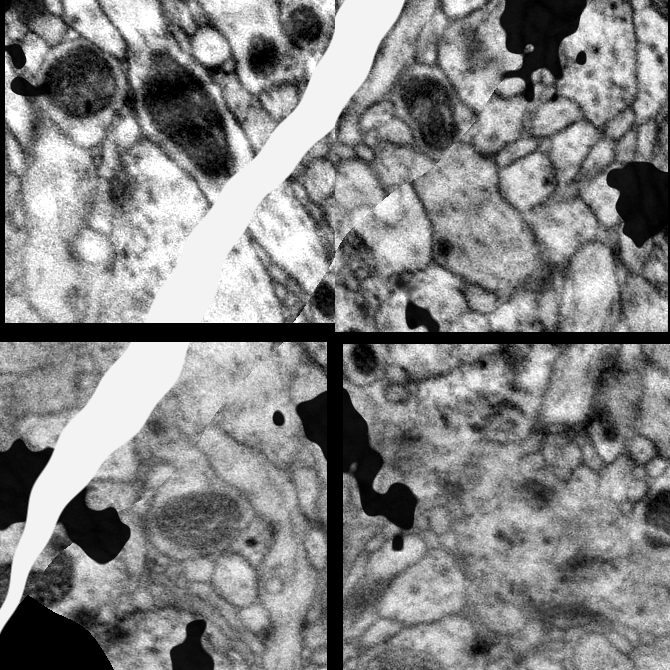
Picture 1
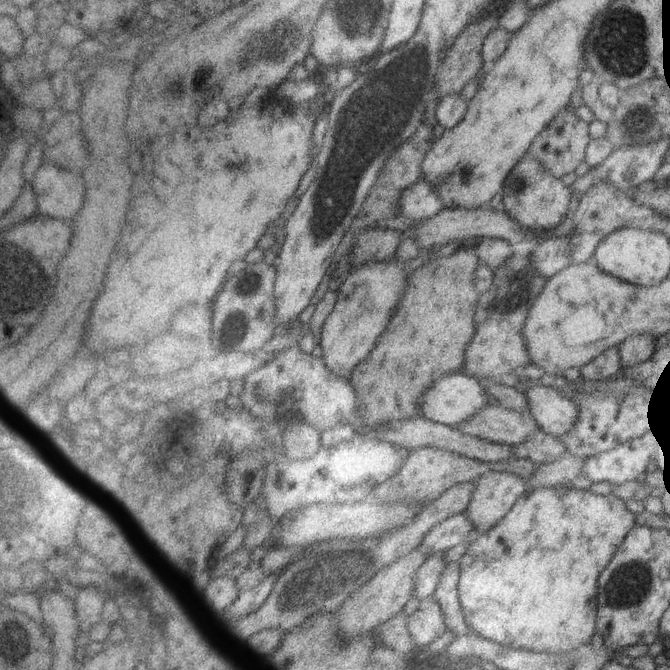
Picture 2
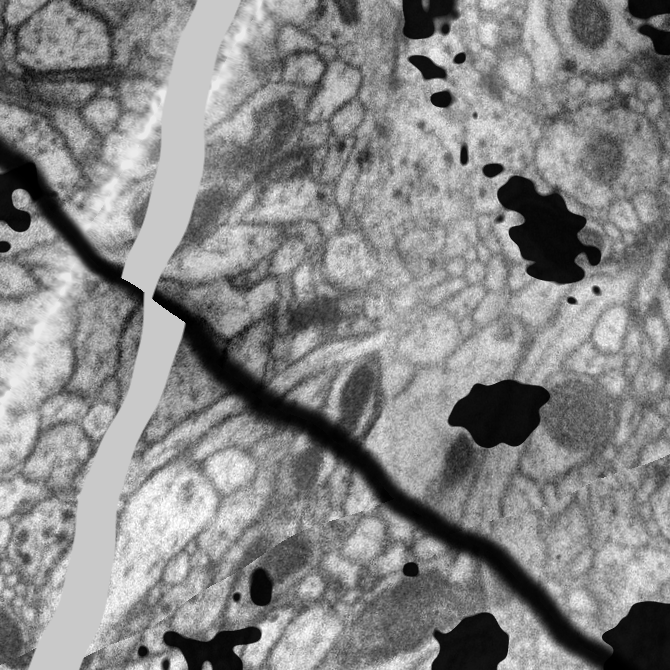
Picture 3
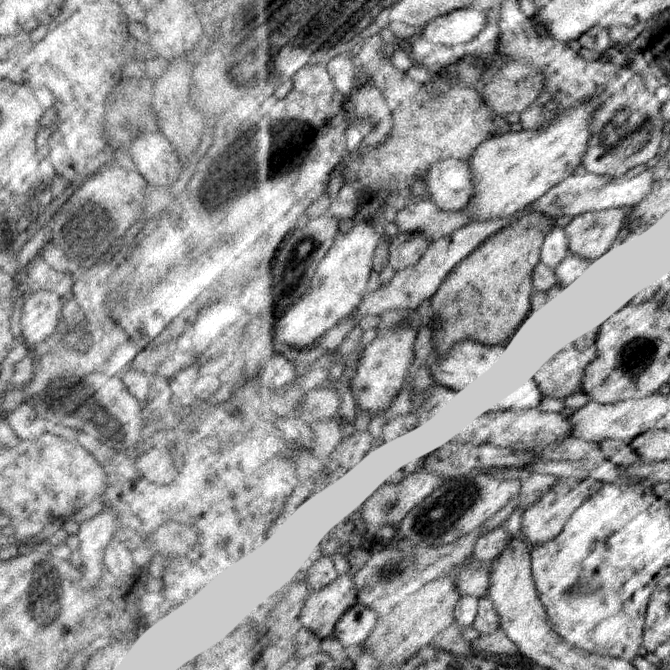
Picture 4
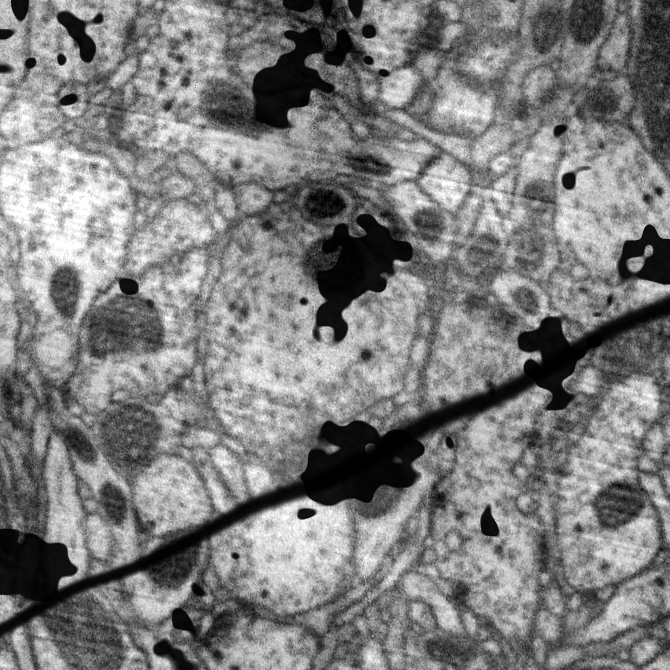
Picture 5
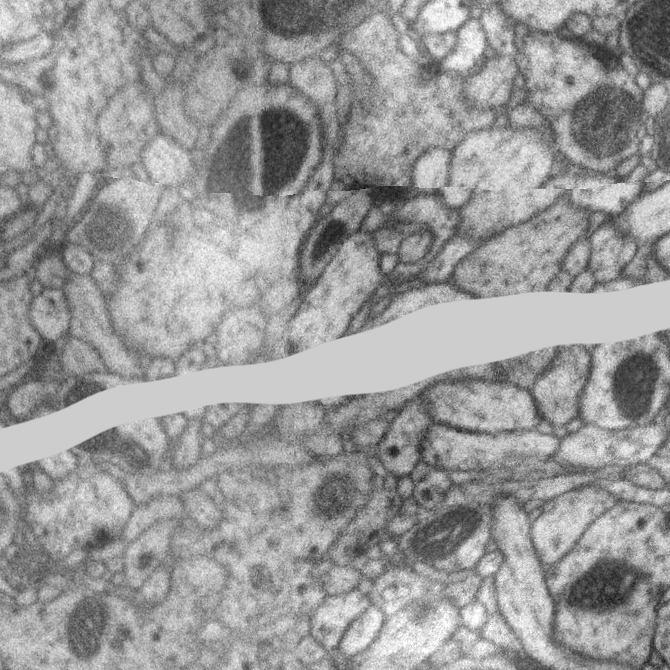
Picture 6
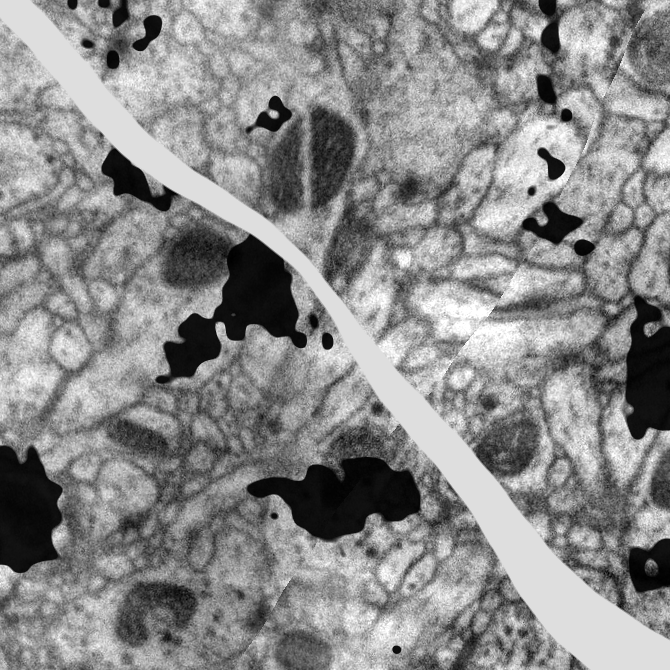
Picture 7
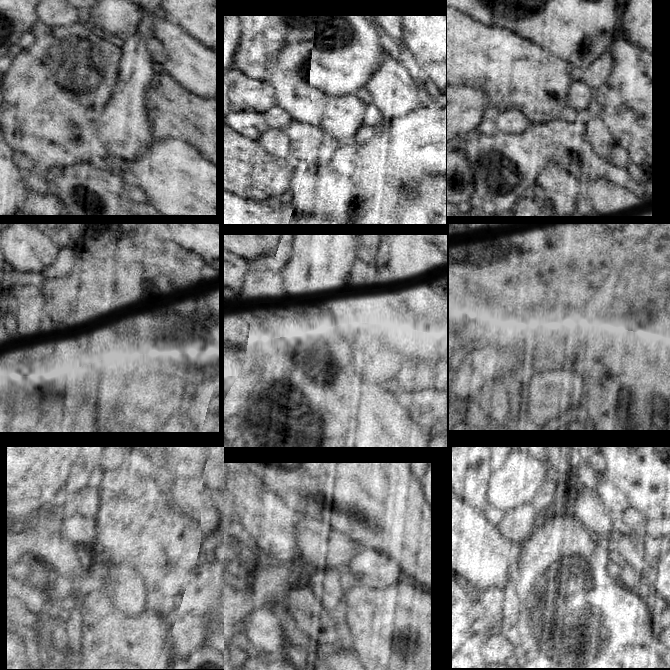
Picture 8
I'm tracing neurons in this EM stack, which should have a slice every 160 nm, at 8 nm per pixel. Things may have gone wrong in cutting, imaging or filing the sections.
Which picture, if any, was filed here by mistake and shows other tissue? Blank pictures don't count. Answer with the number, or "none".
5

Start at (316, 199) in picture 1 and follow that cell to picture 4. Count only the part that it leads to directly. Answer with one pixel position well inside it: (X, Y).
(405, 251)

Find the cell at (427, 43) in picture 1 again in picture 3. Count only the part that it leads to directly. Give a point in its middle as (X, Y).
(63, 406)

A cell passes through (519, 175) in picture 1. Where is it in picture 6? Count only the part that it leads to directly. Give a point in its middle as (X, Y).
(478, 407)

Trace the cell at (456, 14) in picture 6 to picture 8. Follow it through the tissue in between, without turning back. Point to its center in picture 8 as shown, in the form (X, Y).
(25, 247)

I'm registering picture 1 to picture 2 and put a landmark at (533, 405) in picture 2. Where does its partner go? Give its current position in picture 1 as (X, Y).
(562, 124)

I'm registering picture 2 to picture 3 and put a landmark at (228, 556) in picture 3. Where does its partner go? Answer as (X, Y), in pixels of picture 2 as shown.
(399, 128)

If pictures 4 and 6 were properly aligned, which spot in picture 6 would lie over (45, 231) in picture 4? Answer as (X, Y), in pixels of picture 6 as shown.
(62, 223)

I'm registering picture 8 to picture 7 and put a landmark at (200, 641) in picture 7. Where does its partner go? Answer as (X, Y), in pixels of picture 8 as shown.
(668, 382)

